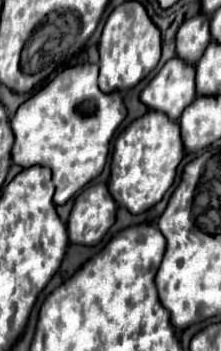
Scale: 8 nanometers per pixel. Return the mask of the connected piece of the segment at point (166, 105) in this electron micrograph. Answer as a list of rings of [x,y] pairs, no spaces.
[[[172,58],[142,90],[140,100],[150,110],[158,110],[176,122],[184,108],[196,98],[194,74],[194,66],[180,58]]]

